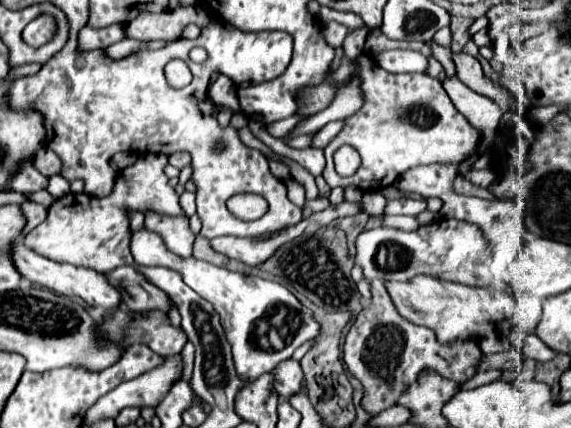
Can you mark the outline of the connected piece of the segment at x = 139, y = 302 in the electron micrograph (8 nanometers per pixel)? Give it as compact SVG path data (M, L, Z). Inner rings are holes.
M118 267L106 275L110 283L118 283L118 287L126 291L126 303L122 303L122 309L132 309L132 311L158 309L164 315L168 315L170 309L176 305L166 291L152 285L136 267Z

